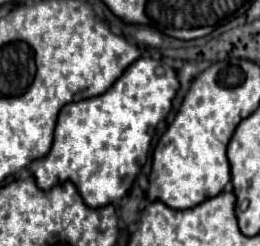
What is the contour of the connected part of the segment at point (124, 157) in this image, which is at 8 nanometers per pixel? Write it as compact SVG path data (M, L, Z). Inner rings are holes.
M139 58L123 72L123 76L105 94L87 98L81 102L65 104L59 112L59 118L57 118L55 140L53 140L49 154L41 160L35 160L29 166L37 186L41 190L49 190L51 186L69 180L77 186L81 198L85 200L85 204L89 208L101 208L101 206L119 202L131 188L139 170L143 168L143 164L147 160L149 146L151 146L151 138L155 134L155 126L171 110L171 100L179 88L175 70L169 66L163 66L161 68L163 72L159 72L159 68L161 68L161 64L157 60Z

